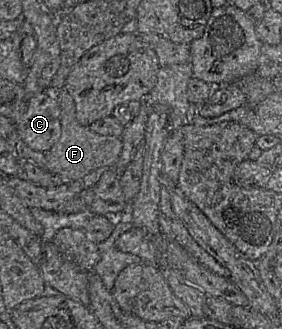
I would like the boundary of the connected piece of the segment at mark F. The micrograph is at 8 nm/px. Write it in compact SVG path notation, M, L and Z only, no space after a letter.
M61 88L56 91L56 100L60 108L61 133L58 141L45 152L46 170L59 182L80 181L94 170L112 168L122 150L121 139L115 136L103 136L92 132L88 126L82 126L76 119L75 105L71 95Z

